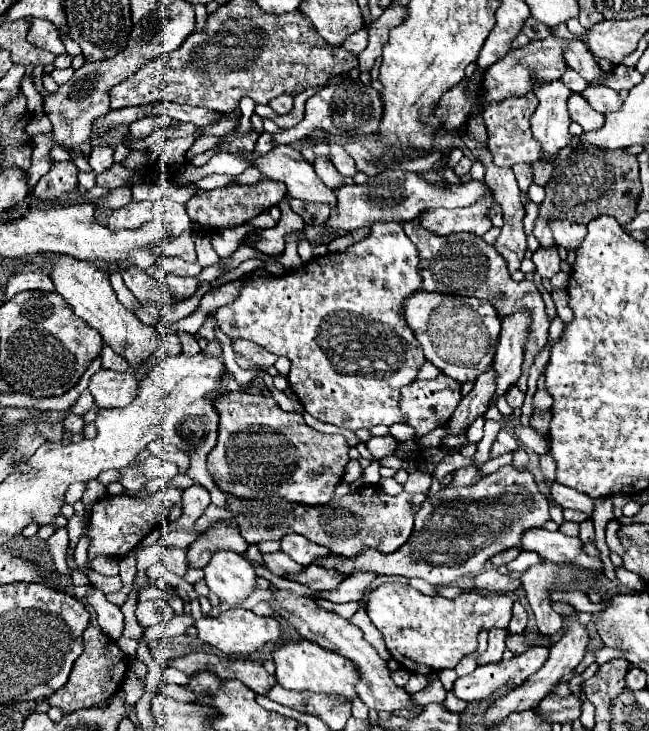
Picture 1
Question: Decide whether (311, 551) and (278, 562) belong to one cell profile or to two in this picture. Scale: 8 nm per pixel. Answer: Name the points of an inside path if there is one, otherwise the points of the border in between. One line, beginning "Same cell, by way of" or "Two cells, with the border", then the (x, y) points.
Two cells, with the border (281, 550), (286, 555), (289, 555), (294, 561), (296, 561), (296, 563), (299, 563), (301, 566), (304, 566)

